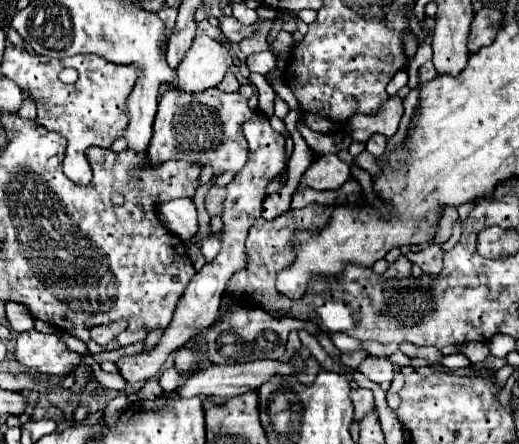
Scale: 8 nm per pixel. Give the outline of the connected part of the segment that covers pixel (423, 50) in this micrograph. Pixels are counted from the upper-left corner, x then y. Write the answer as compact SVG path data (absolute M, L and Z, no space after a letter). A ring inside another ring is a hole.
M422 42L422 44L418 46L418 52L416 52L416 56L414 56L410 68L408 68L408 74L410 74L410 86L412 86L412 88L418 84L418 68L420 68L424 62L428 62L430 58L432 58L432 46L426 44L426 42Z

